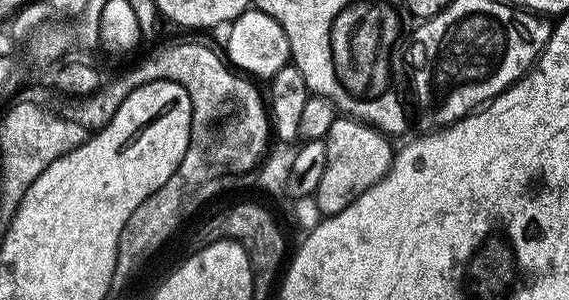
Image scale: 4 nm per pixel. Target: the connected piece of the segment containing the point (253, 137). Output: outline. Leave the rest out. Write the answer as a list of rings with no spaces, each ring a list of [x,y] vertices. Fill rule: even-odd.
[[[174,42],[133,63],[137,70],[142,70],[142,86],[149,82],[175,82],[186,89],[192,100],[190,125],[194,132],[190,139],[194,142],[194,150],[206,150],[206,146],[210,146],[210,154],[190,154],[190,158],[182,158],[186,166],[179,165],[186,170],[186,178],[190,178],[190,182],[198,182],[198,178],[210,178],[210,174],[218,174],[218,170],[238,170],[242,176],[249,175],[250,169],[253,171],[263,161],[268,150],[266,141],[272,138],[272,123],[263,95],[262,98],[258,95],[257,88],[253,86],[255,83],[249,77],[231,69],[227,59],[219,54],[202,42]]]

